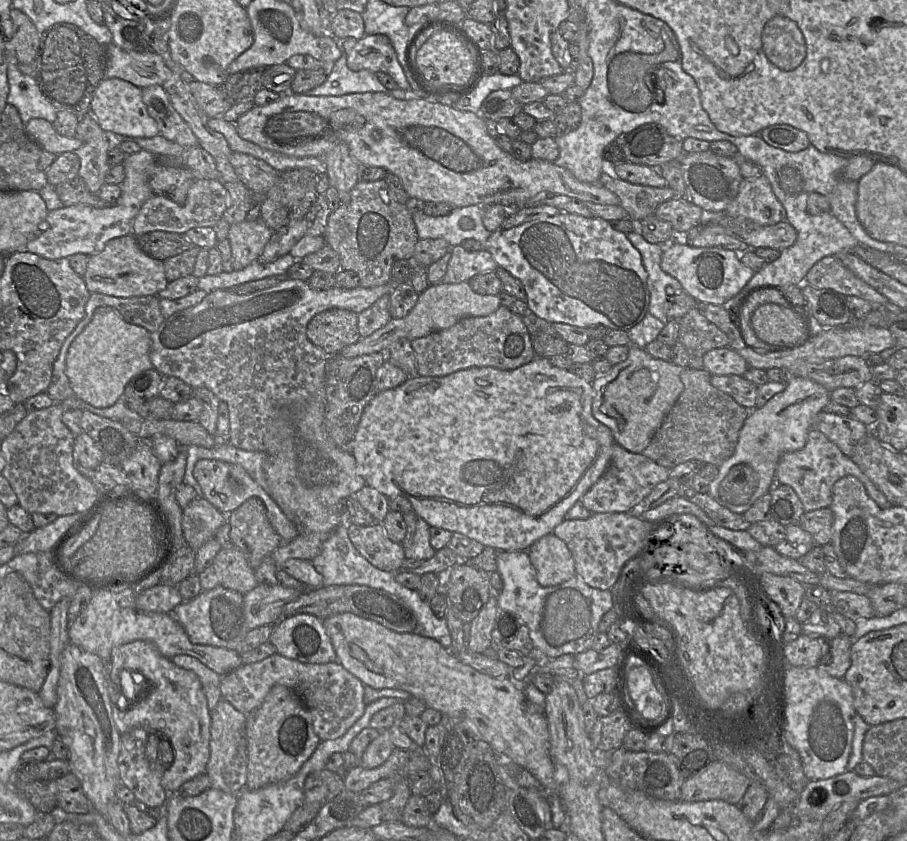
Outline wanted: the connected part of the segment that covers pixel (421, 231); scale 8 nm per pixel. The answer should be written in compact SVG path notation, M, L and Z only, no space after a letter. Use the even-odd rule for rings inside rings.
M470 205L461 208L453 208L444 216L429 216L423 211L412 214L419 239L442 238L450 247L460 245L466 239L475 239L482 249L491 235L483 224L483 210L486 205ZM463 217L469 217L474 221L474 227L465 230L460 227Z

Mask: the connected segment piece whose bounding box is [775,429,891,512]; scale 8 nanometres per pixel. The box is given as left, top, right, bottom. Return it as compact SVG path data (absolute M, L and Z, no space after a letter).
M810 429L806 444L802 449L781 455L775 471L775 484L786 484L792 487L801 500L805 512L809 512L828 508L832 502L834 483L847 475L858 478L864 484L868 495L880 508L886 509L891 506L886 496L860 468L848 456L843 454L835 443L816 429Z

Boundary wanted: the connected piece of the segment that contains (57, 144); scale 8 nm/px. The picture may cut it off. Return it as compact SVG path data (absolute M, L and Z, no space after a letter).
M42 118L30 119L24 128L42 150L55 155L74 152L83 145L83 142L76 137L68 138L60 135L50 122Z

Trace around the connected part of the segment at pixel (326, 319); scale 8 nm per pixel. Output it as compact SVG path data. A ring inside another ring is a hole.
M340 308L320 312L307 324L306 336L313 345L330 356L335 356L361 338L357 314Z

